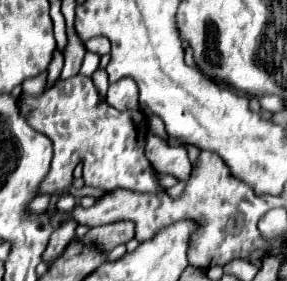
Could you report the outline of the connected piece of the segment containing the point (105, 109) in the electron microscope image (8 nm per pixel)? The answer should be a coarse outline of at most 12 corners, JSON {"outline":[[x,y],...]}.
{"outline":[[81,74],[19,112],[53,144],[37,194],[85,186],[163,192],[145,118],[101,104]]}

